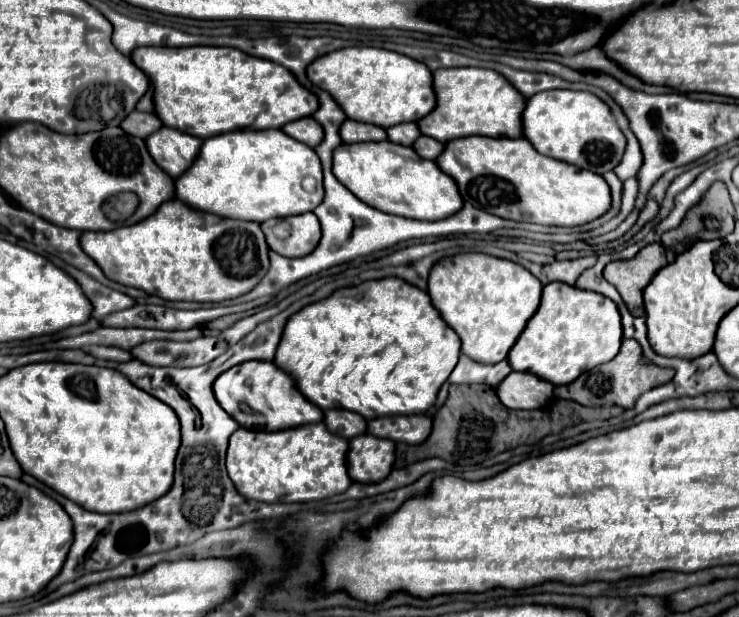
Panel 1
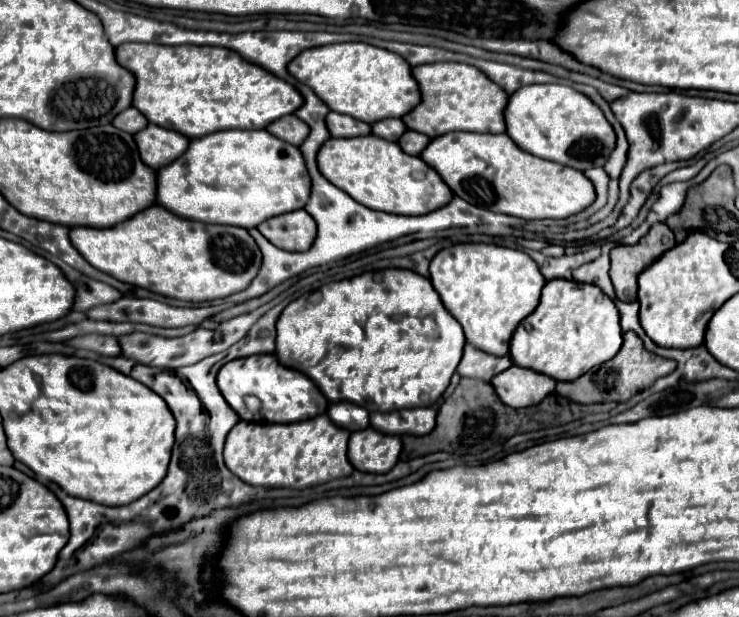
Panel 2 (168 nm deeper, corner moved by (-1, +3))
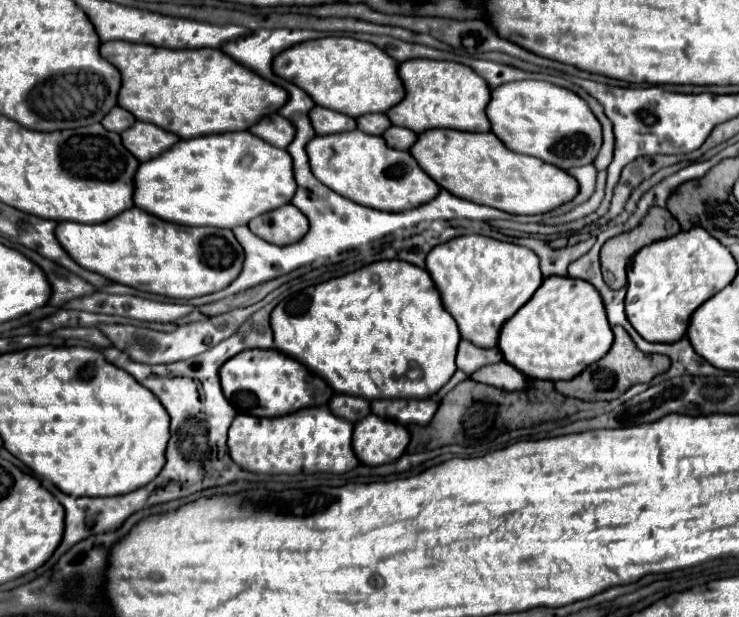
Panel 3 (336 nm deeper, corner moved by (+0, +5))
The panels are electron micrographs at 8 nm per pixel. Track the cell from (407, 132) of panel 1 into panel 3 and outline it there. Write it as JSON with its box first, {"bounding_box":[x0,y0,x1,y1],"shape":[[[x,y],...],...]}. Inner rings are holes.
{"bounding_box":[356,115,392,135],"shape":[[[360,115],[356,119],[356,125],[360,131],[368,135],[382,135],[392,123],[388,121],[386,115]]]}

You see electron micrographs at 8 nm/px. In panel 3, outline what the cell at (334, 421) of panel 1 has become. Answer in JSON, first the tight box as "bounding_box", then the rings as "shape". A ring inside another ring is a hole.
{"bounding_box":[328,395,370,423],"shape":[[[334,395],[328,401],[328,407],[334,415],[340,415],[342,419],[348,419],[352,423],[364,419],[370,413],[370,401],[368,399],[360,399],[360,397],[352,397],[352,395]]]}

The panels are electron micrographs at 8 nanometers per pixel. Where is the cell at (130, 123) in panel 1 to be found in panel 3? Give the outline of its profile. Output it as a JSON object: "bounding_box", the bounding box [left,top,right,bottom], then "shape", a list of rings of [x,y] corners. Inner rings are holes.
{"bounding_box":[102,107,134,133],"shape":[[[114,107],[104,119],[102,119],[102,125],[108,129],[108,131],[116,131],[116,133],[122,133],[124,129],[128,129],[130,125],[134,123],[134,117],[124,111],[122,107]]]}

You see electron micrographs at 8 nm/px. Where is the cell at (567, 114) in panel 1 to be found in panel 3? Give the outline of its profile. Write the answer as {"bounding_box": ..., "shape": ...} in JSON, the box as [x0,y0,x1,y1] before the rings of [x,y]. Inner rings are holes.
{"bounding_box":[486,81,602,169],"shape":[[[512,81],[492,89],[486,113],[490,131],[510,151],[538,157],[560,169],[592,163],[602,145],[602,127],[586,101],[546,81]]]}

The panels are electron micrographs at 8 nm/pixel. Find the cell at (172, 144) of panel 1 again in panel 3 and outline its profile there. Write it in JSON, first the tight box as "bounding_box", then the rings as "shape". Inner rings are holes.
{"bounding_box":[120,121,178,161],"shape":[[[136,121],[120,137],[122,137],[124,147],[128,147],[128,151],[132,151],[132,155],[136,155],[136,159],[140,159],[140,161],[158,157],[162,151],[166,151],[168,147],[172,147],[178,141],[176,135],[172,135],[152,123],[144,123],[144,121]]]}

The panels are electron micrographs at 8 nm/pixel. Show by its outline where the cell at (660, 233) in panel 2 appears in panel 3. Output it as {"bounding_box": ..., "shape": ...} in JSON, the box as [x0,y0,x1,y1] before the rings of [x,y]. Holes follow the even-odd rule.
{"bounding_box":[600,205,680,289],"shape":[[[658,205],[650,207],[648,215],[642,219],[642,223],[640,223],[638,227],[626,231],[626,233],[616,235],[616,237],[608,239],[608,241],[602,245],[602,251],[600,251],[600,265],[602,265],[602,275],[604,275],[606,285],[612,287],[612,289],[624,287],[624,285],[626,285],[626,265],[628,265],[630,257],[632,257],[638,249],[642,249],[642,247],[646,247],[646,245],[650,245],[650,243],[654,243],[654,241],[658,241],[658,239],[672,237],[672,235],[676,235],[678,231],[680,231],[680,225],[678,225],[678,221],[670,215],[670,211],[668,211],[666,207],[658,207]]]}

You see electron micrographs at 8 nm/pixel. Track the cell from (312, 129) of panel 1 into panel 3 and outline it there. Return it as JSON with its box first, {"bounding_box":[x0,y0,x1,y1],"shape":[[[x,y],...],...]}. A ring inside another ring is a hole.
{"bounding_box":[248,113,294,149],"shape":[[[272,113],[264,119],[260,119],[256,125],[252,125],[248,129],[252,135],[260,137],[262,141],[274,145],[274,147],[280,147],[280,149],[286,149],[288,143],[292,143],[294,139],[294,129],[292,129],[292,123],[288,123],[288,119],[284,119],[282,115],[278,113]]]}

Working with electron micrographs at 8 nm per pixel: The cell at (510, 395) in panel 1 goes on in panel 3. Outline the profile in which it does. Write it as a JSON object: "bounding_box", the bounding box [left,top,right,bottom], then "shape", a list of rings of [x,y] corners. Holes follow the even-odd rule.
{"bounding_box":[470,361,526,391],"shape":[[[504,361],[492,363],[488,367],[480,367],[476,373],[470,375],[470,379],[492,385],[492,387],[500,387],[506,391],[516,391],[516,389],[526,387],[526,377],[520,375],[520,371],[516,371],[512,365],[508,365]]]}

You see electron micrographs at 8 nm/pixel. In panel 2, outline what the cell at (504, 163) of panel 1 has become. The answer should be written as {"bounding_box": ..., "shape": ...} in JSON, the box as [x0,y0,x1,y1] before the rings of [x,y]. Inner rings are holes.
{"bounding_box":[421,133,597,219],"shape":[[[447,133],[431,139],[421,159],[441,175],[455,195],[489,211],[521,219],[567,219],[587,209],[597,197],[591,179],[581,171],[525,153],[509,135]]]}

